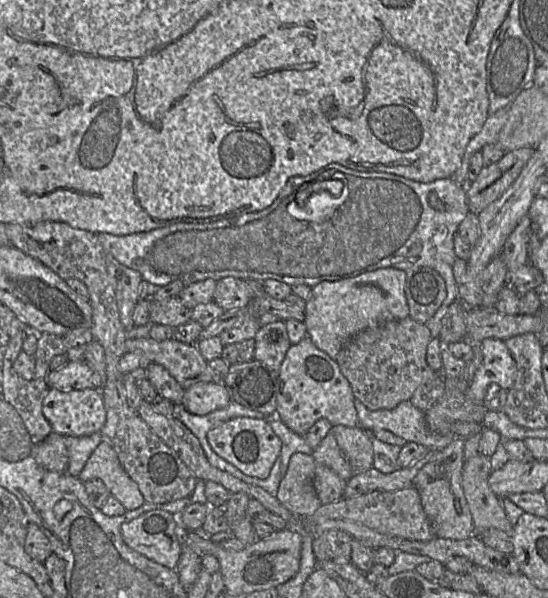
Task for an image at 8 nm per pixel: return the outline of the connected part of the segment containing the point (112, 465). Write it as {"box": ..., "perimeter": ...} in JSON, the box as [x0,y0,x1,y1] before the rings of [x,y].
{"box":[77,442,146,510],"perimeter":[[[101,442],[95,448],[77,477],[83,482],[102,480],[111,496],[126,510],[139,508],[146,502],[138,485],[128,476],[109,443]]]}

